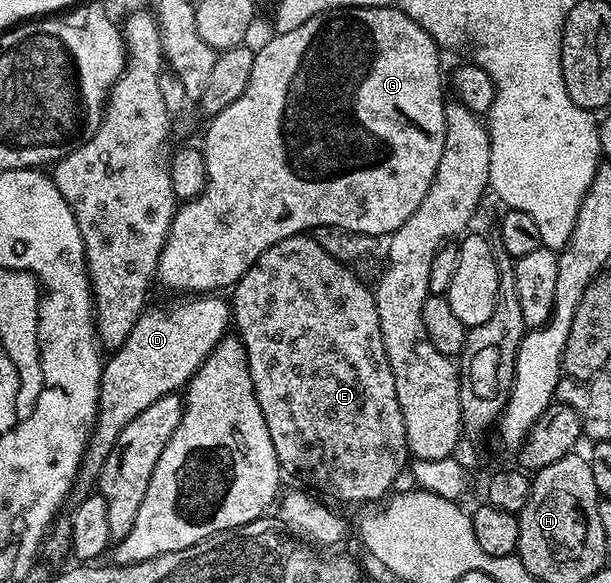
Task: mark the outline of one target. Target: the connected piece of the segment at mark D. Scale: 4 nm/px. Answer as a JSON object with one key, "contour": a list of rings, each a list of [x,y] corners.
{"contour":[[[184,294],[173,304],[164,304],[161,308],[145,307],[144,313],[134,322],[126,342],[122,342],[120,348],[111,353],[112,357],[104,360],[104,369],[100,379],[100,410],[96,413],[96,422],[90,429],[88,444],[84,447],[84,457],[80,463],[80,470],[76,474],[75,491],[80,494],[88,494],[97,487],[100,479],[100,471],[110,454],[110,450],[116,445],[118,434],[126,426],[126,422],[134,422],[150,402],[158,402],[158,398],[179,393],[187,385],[188,381],[206,362],[210,350],[218,346],[222,337],[229,335],[230,325],[233,323],[232,310],[227,299],[223,300],[220,294]]]}

